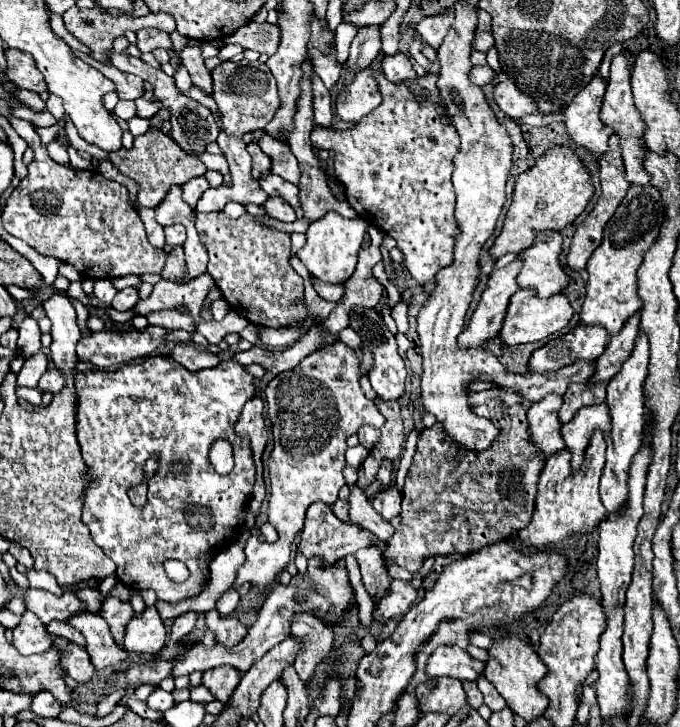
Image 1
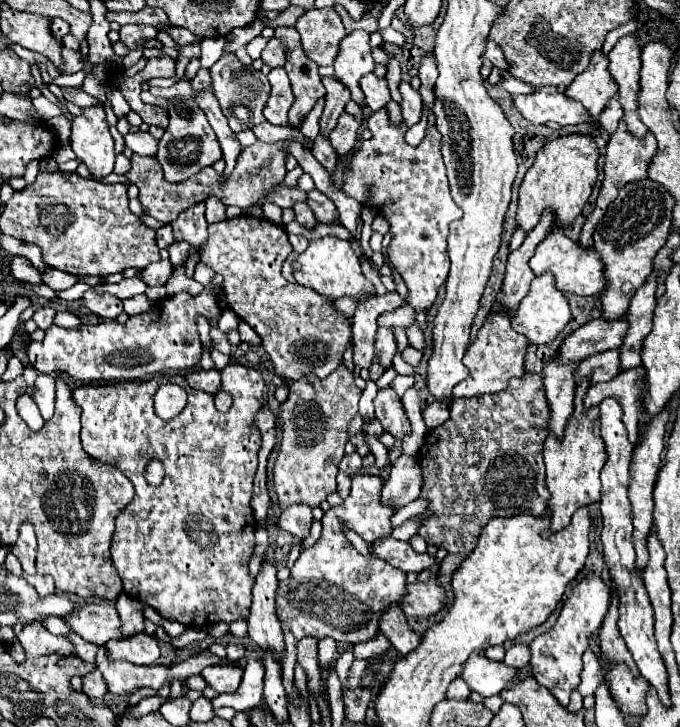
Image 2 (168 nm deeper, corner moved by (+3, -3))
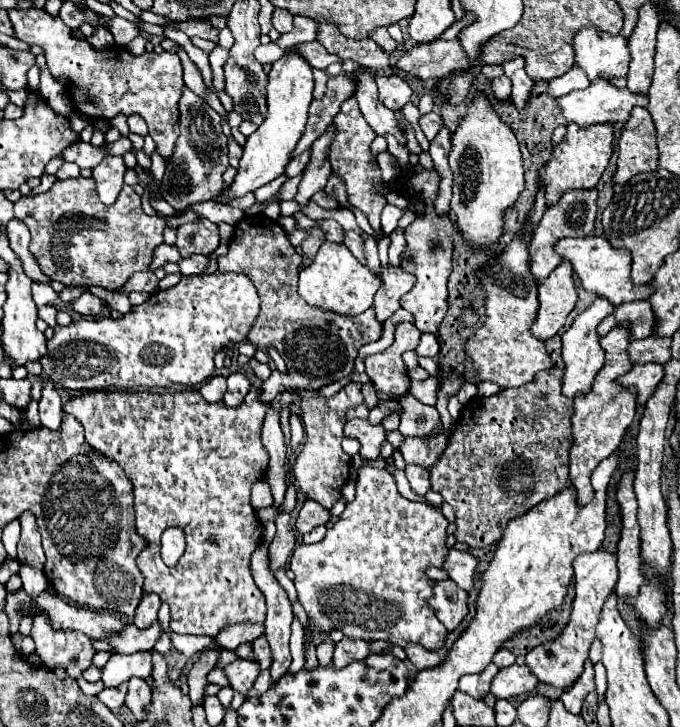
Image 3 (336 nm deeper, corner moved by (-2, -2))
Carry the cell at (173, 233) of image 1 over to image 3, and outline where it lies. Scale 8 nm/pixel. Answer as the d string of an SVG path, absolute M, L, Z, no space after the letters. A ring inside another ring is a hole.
M201 254L191 256L191 258L183 258L179 262L181 274L185 274L185 276L201 276L201 274L205 274L207 266L209 266L209 260L207 260L207 256L201 256Z

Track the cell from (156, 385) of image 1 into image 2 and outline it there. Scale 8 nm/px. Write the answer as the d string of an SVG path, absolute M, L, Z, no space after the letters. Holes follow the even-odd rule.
M232 363L222 369L220 391L232 395L232 407L226 413L218 413L214 395L194 391L180 373L162 373L150 381L138 383L84 383L74 389L74 399L82 407L84 451L100 463L118 467L136 489L134 499L116 515L116 527L110 541L110 557L124 583L124 591L154 607L164 619L180 621L188 627L210 627L216 621L230 623L240 615L248 617L252 603L250 591L254 579L248 573L248 561L252 557L256 521L250 499L258 465L256 453L260 449L260 433L252 425L252 417L264 401L264 377L252 367ZM162 383L176 383L188 393L186 407L170 421L164 421L154 413L154 393ZM152 457L160 459L166 467L164 481L158 487L148 485L142 475Z

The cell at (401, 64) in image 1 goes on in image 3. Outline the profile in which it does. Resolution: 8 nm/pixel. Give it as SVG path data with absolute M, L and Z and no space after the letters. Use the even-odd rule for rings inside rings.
M431 112L431 114L427 114L427 116L421 116L419 124L421 124L421 128L423 128L427 140L433 140L435 134L439 134L439 130L443 128L443 118L441 118L439 114Z

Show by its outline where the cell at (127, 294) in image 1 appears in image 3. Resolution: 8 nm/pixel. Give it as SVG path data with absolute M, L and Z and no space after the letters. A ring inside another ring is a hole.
M83 292L79 298L71 300L71 308L81 316L101 316L101 312L105 310L101 298L97 298L89 292Z

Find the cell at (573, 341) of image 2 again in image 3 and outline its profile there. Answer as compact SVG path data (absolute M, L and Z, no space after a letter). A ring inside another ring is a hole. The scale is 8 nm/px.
M639 300L639 302L627 302L615 308L615 314L607 316L597 332L599 336L605 336L609 330L613 330L619 322L629 322L629 330L631 330L631 338L633 340L641 340L651 336L651 326L655 326L655 314L651 310L651 302L647 300Z

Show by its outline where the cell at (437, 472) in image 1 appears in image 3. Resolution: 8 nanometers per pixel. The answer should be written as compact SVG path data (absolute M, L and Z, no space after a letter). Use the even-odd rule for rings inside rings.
M561 368L541 372L527 386L503 390L489 398L473 398L463 406L457 428L449 438L447 450L431 470L431 490L439 492L455 510L455 538L471 548L495 544L509 520L529 512L535 504L555 496L569 484L567 478L567 446L571 446L571 406L573 400L561 394Z

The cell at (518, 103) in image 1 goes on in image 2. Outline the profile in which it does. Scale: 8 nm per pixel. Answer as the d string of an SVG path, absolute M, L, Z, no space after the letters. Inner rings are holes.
M540 87L530 95L514 95L512 101L522 117L534 125L552 121L560 127L568 127L584 123L588 119L584 107L576 101L566 99L566 95L556 87Z

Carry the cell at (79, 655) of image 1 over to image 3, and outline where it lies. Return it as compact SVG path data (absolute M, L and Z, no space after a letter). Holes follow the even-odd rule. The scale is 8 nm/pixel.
M121 684L119 688L105 688L99 694L99 700L109 708L109 710L117 710L125 704L125 696L127 696L127 684Z

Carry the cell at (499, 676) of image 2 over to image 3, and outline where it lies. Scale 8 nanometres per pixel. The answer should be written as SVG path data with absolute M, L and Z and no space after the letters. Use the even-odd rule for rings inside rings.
M509 666L509 668L501 668L499 674L493 678L491 682L491 694L497 698L519 698L523 694L531 694L535 690L535 686L539 684L539 680L531 674L531 670L527 666Z

